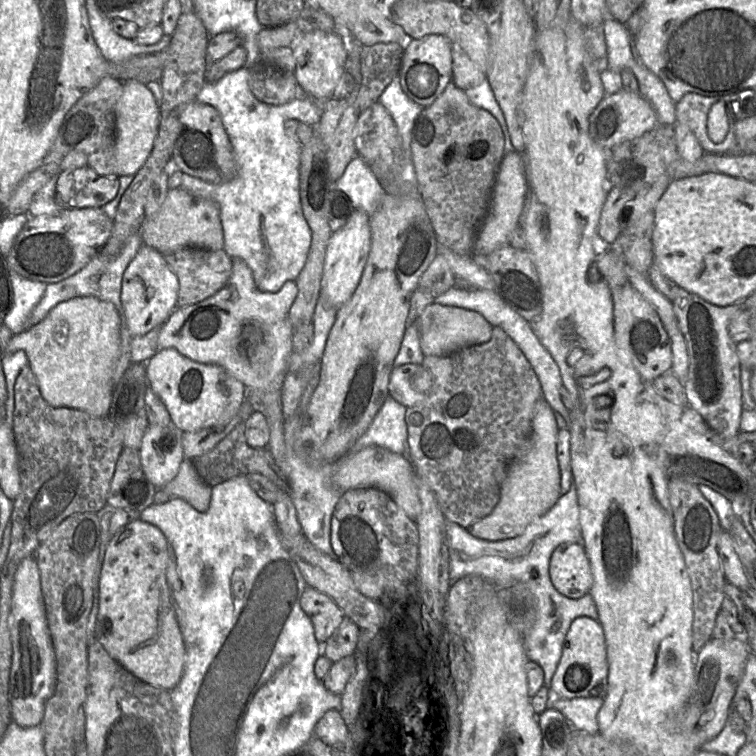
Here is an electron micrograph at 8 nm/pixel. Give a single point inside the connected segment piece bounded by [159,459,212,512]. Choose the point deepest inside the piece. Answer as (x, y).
(188, 485)

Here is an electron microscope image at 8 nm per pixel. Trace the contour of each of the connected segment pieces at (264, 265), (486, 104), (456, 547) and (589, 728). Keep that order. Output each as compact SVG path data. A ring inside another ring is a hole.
M241 67L225 74L216 82L205 82L196 97L198 102L211 105L218 111L236 156L236 176L230 181L212 184L183 173L181 189L217 204L224 236L223 251L231 259L239 258L247 264L259 290L274 293L287 281L296 280L311 245L311 231L302 213L299 194L302 145L296 137L286 135L283 125L286 120L294 119L316 126L322 117L324 103L316 102L310 97L297 97L284 105L265 104L251 92L250 77L251 68Z
M485 79L477 86L465 90L465 93L473 105L488 111L498 121L505 137L505 154L514 151L515 149L511 141L504 114L495 98L488 79Z
M574 482L570 490L561 495L552 508L541 517L535 519L524 533L517 537L500 541L484 540L473 536L467 528L445 519L444 538L449 550L450 586L453 582L458 581L466 575L476 574L487 579L494 585L511 585L514 582L518 582L525 585L532 592L536 600L536 619L529 635L524 641L525 650L529 661L535 662L542 667L545 674L544 686L549 687L562 655L566 634L573 620L581 616L598 620L597 607L590 594L577 599L562 595L553 585L549 573L551 555L560 544L581 543L580 510Z
M553 697L549 701L549 708L561 712L571 724L571 727L594 734L599 730L597 717L603 702L603 697L578 697L572 699Z

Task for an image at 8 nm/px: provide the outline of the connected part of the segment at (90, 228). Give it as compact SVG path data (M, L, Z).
M64 207L56 214L31 218L17 235L6 256L8 268L27 279L46 284L63 281L79 272L101 251L111 237L113 227L114 220L106 215L103 208Z

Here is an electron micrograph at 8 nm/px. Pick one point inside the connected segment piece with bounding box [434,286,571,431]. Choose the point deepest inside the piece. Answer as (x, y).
(487, 303)

